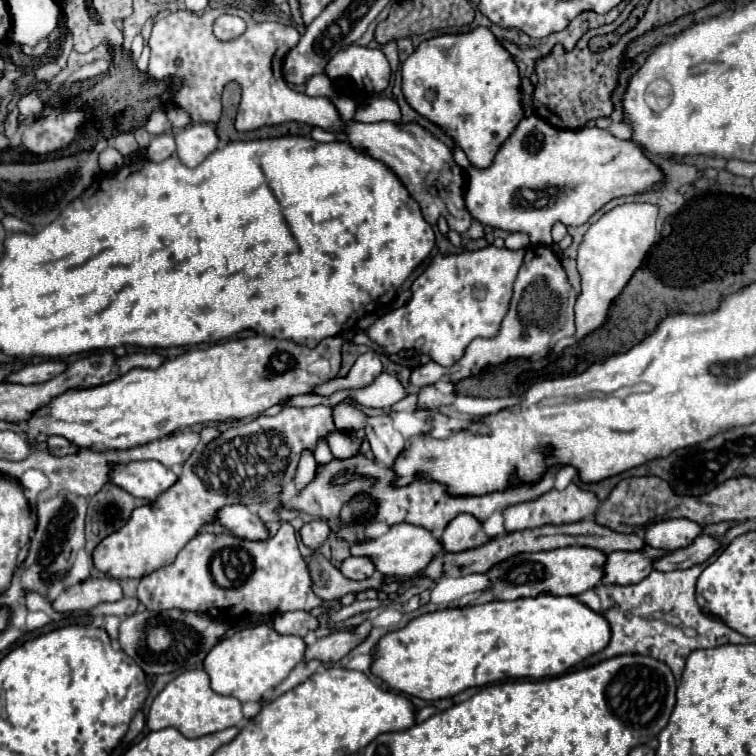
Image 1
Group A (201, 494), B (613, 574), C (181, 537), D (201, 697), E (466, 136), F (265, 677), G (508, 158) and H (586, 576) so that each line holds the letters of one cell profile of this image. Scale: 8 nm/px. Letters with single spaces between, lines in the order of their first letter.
A C
B
D
E
F
G
H

